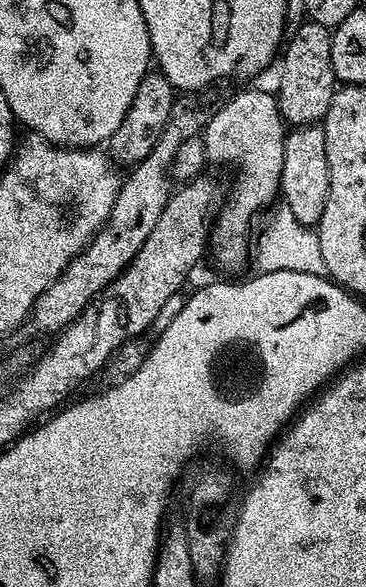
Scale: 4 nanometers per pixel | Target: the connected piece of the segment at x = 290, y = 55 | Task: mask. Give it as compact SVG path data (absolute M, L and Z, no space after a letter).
M304 22L295 32L295 37L286 41L281 52L283 65L279 68L279 92L277 99L279 102L279 114L284 121L291 126L313 126L322 121L323 115L329 110L331 97L335 95L336 78L331 69L331 32L325 26Z

